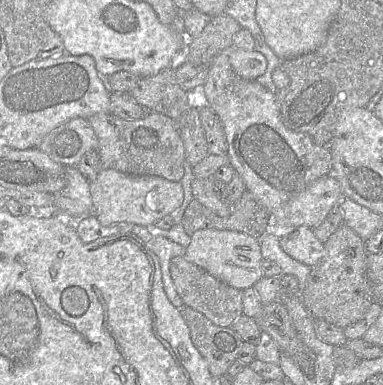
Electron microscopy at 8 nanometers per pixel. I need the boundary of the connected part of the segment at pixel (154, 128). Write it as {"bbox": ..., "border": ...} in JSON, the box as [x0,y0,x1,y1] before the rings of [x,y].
{"bbox":[87,112,184,182],"border":[[[148,112],[141,119],[126,120],[111,113],[97,113],[87,120],[98,140],[97,153],[102,169],[115,169],[128,175],[155,175],[174,182],[182,179],[184,144],[170,117]]]}

